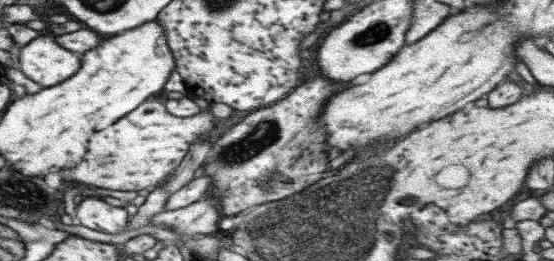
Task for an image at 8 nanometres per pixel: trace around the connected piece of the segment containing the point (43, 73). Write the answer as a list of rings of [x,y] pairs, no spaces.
[[[37,36],[18,49],[16,68],[40,88],[62,83],[80,69],[80,55],[62,48],[52,36]]]

